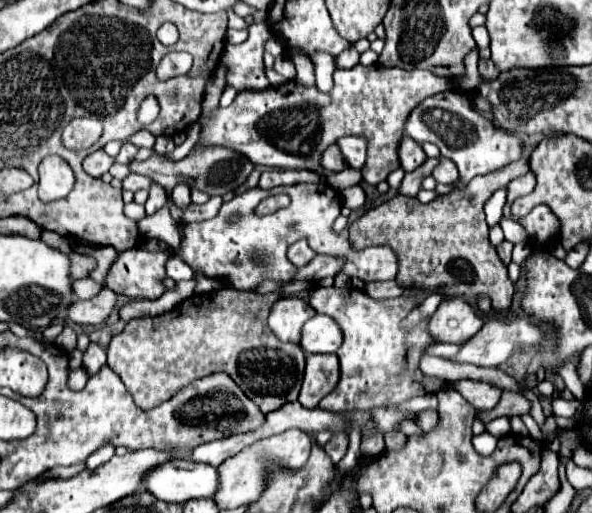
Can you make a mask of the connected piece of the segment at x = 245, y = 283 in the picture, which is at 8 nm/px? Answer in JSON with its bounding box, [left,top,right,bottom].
[179,183,397,291]

